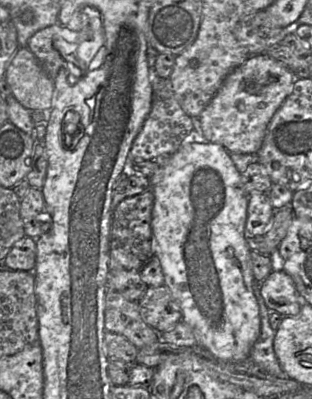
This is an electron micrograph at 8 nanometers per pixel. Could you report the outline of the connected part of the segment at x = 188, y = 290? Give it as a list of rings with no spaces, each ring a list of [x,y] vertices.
[[[193,137],[185,141],[174,154],[166,159],[153,160],[158,161],[161,166],[149,178],[151,181],[151,190],[154,193],[151,228],[154,238],[154,257],[159,260],[162,267],[164,285],[169,288],[182,313],[182,322],[186,323],[191,328],[198,344],[209,350],[216,358],[223,361],[241,362],[249,358],[251,348],[260,335],[261,319],[259,304],[254,294],[255,279],[252,270],[251,250],[246,241],[249,236],[245,227],[249,195],[242,185],[242,173],[236,168],[229,153],[230,152],[218,143],[207,142],[203,139]]]

